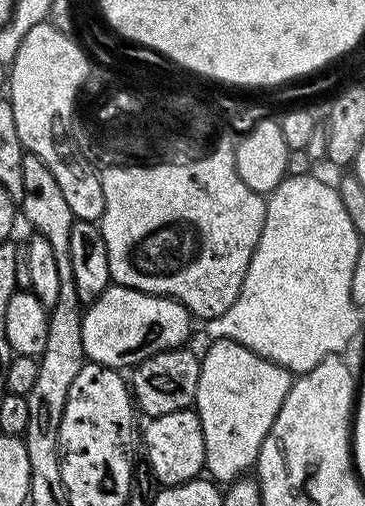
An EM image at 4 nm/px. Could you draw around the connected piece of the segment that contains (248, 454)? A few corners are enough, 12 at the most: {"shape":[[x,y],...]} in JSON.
{"shape":[[238,342],[200,355],[208,477],[236,482],[295,378]]}

